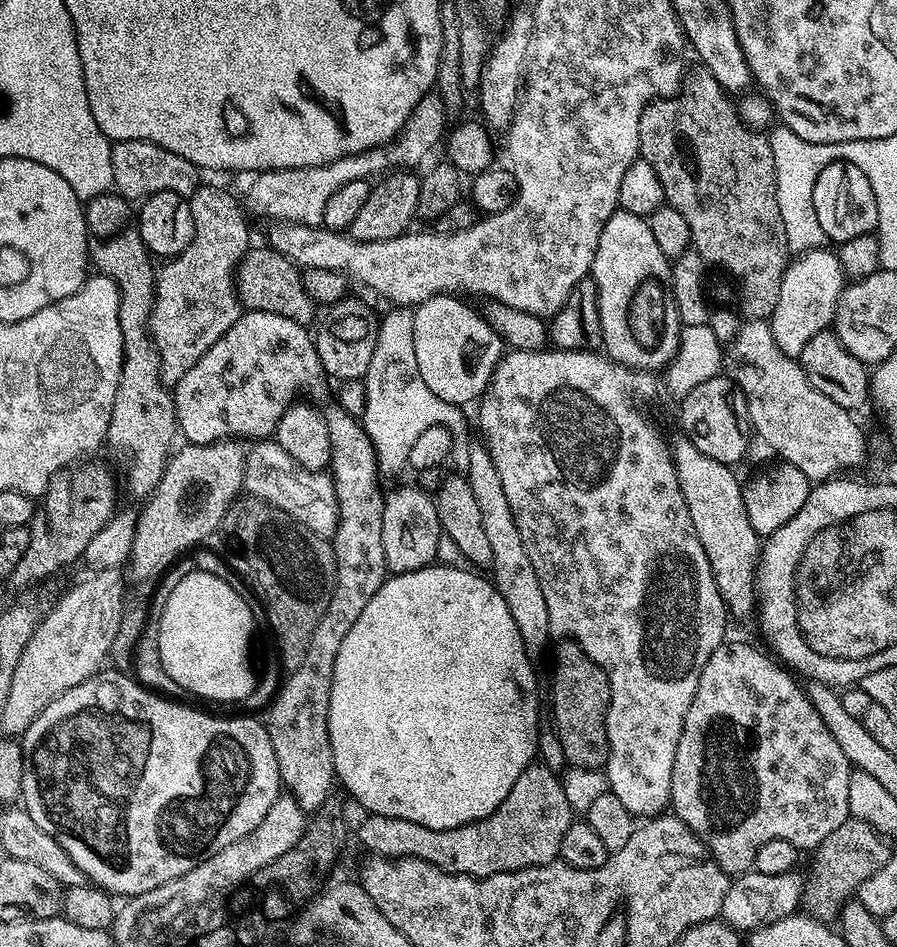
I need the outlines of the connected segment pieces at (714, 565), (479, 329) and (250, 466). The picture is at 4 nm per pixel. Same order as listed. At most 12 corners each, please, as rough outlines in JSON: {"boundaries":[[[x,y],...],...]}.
{"boundaries":[[[671,445],[690,522],[733,617],[757,611],[762,537],[742,480]],[[456,294],[412,313],[418,374],[479,401],[506,351]],[[265,438],[248,448],[242,488],[330,538],[331,475],[299,467]]]}

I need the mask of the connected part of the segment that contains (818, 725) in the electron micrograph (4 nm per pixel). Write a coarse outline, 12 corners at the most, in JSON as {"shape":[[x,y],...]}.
{"shape":[[767,651],[710,654],[670,808],[726,873],[850,819],[854,769]]}

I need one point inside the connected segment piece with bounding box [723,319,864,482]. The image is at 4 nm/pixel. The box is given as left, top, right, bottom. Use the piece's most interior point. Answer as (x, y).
(817, 436)

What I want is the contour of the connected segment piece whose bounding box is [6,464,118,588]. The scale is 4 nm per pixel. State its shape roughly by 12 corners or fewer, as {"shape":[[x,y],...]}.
{"shape":[[102,465],[61,474],[33,511],[7,587],[79,561],[117,515]]}

